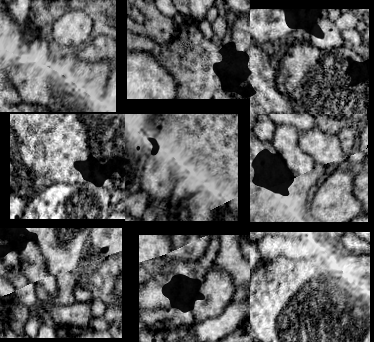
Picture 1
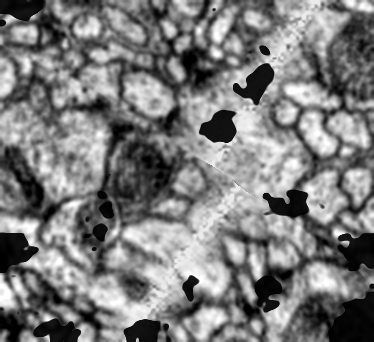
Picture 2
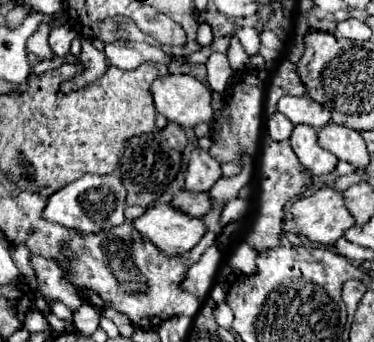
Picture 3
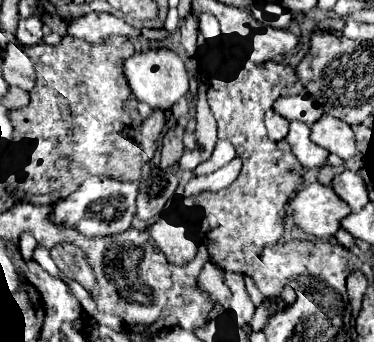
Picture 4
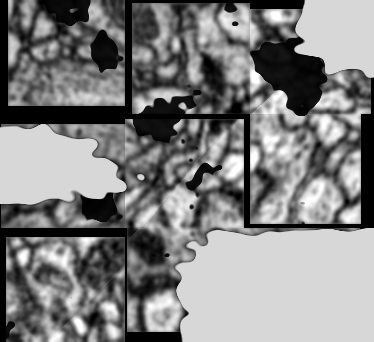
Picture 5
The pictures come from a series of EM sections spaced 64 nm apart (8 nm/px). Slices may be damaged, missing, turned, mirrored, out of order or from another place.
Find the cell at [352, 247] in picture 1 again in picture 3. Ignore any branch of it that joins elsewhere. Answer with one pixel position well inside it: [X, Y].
[349, 250]

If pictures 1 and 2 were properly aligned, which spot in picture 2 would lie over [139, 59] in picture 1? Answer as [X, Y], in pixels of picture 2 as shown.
[143, 74]

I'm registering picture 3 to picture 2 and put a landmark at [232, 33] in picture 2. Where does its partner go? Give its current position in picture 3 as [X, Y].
[269, 35]

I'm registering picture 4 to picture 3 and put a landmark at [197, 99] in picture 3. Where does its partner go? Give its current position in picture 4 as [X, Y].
[172, 80]

